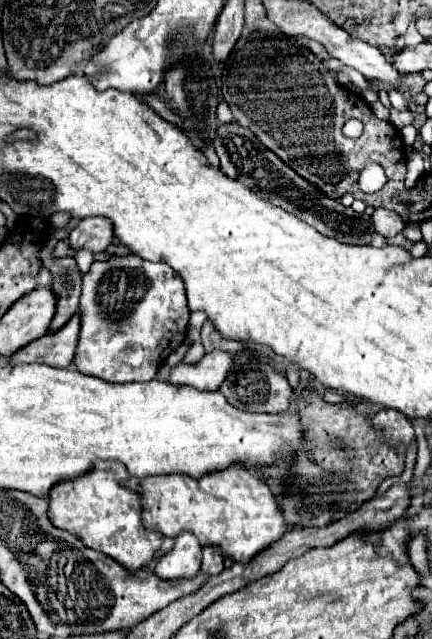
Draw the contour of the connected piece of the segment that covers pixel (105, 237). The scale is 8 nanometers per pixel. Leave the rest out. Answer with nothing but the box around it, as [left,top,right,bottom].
[69,217,113,253]

